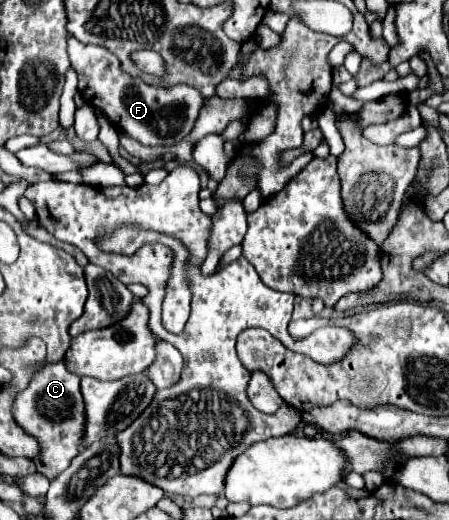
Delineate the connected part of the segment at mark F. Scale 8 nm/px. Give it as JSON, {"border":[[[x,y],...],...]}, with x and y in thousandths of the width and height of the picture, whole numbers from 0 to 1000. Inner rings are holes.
{"border":[[[154,73],[154,112],[158,131],[167,131],[176,150],[176,177],[180,185],[212,208],[220,208],[256,246],[287,254],[301,269],[323,281],[385,281],[390,273],[408,269],[439,223],[452,208],[457,188],[443,173],[416,162],[385,162],[385,165],[323,165],[314,150],[292,150],[274,131],[265,112],[229,88],[185,85],[171,73]]]}

